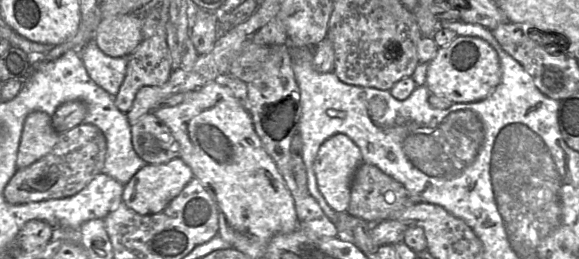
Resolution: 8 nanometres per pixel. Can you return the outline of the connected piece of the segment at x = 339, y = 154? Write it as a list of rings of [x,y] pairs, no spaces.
[[[345,134],[325,140],[314,161],[318,188],[336,212],[346,212],[356,170],[363,163],[359,147]]]

